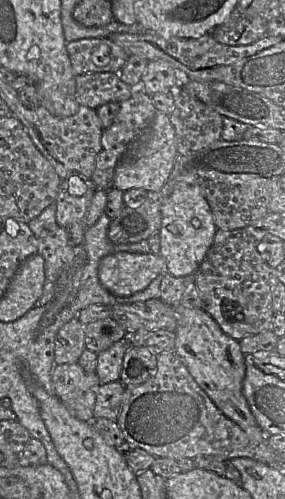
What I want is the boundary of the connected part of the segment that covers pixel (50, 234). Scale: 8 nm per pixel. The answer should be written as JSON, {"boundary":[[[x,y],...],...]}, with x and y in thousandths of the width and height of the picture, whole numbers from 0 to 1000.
{"boundary":[[[196,407],[175,409],[98,447],[126,473],[133,507],[154,517],[158,567],[151,589],[123,609],[168,611],[204,581],[204,561],[249,539],[260,523],[260,495],[235,459],[196,441]]]}

